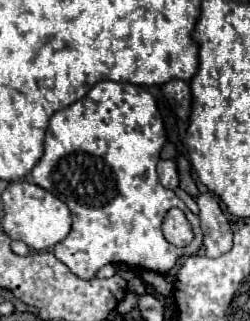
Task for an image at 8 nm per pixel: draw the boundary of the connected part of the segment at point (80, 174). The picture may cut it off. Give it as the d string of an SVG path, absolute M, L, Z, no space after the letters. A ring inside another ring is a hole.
M99 81L91 87L91 91L83 99L53 113L45 133L45 153L33 167L31 181L43 187L45 191L53 193L63 203L67 203L71 211L73 217L71 233L53 247L53 253L77 277L91 279L95 277L97 269L101 269L107 263L127 263L155 273L167 273L177 263L179 257L195 255L197 249L201 247L203 231L199 227L199 217L191 213L187 205L173 191L165 189L159 183L155 165L159 161L159 151L165 145L165 141L167 137L157 103L153 95L139 85ZM171 207L179 207L193 227L195 239L187 247L171 245L161 233L165 211L169 211Z

